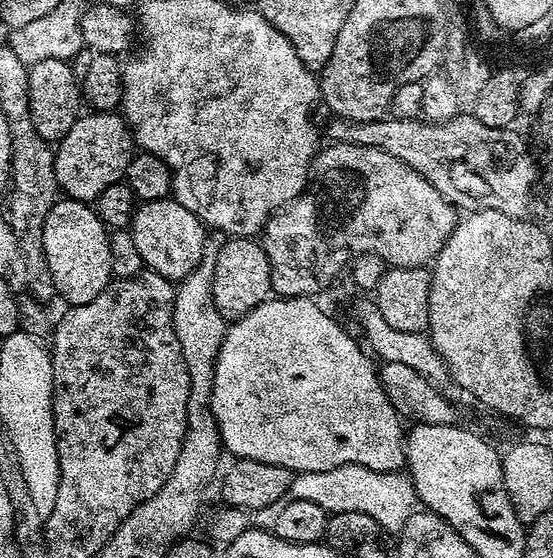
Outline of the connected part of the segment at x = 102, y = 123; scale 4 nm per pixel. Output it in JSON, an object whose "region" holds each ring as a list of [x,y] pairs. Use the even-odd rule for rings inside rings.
{"region":[[[109,111],[85,113],[57,143],[53,155],[57,185],[76,201],[95,201],[103,188],[123,179],[133,150],[134,139],[121,115]]]}

